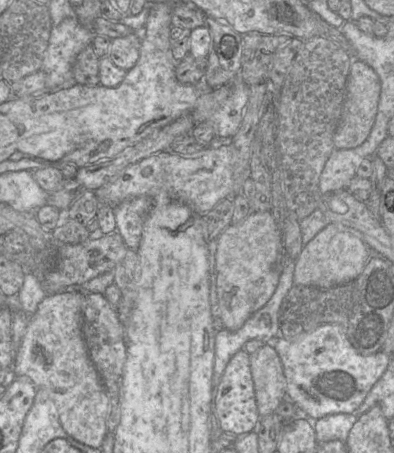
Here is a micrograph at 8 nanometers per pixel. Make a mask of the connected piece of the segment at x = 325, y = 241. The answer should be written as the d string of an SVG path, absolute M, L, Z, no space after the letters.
M329 223L302 251L295 263L294 285L330 289L355 280L371 257L370 248L358 237L334 223Z

